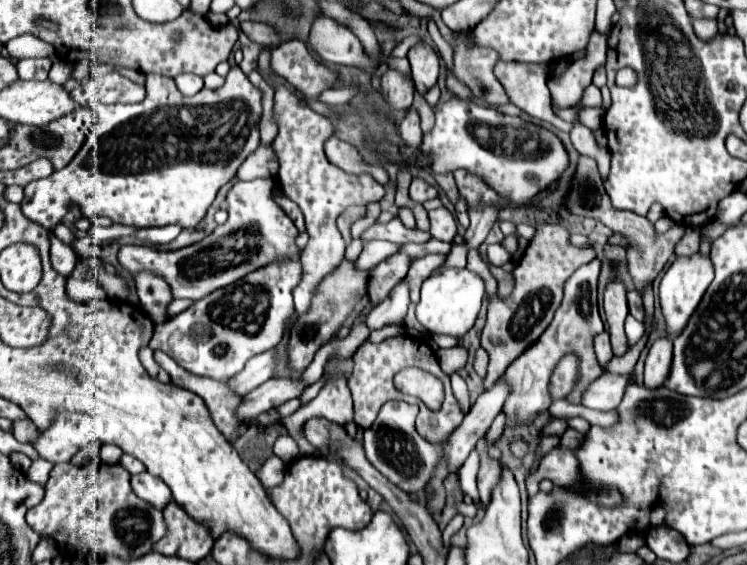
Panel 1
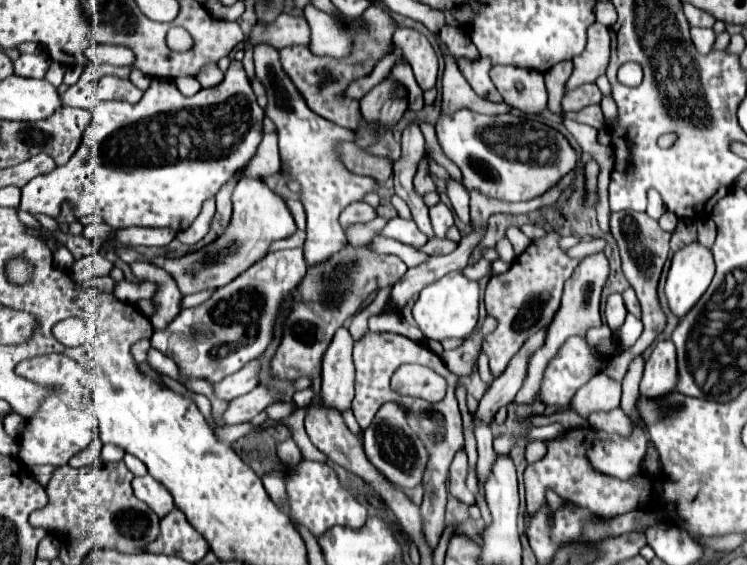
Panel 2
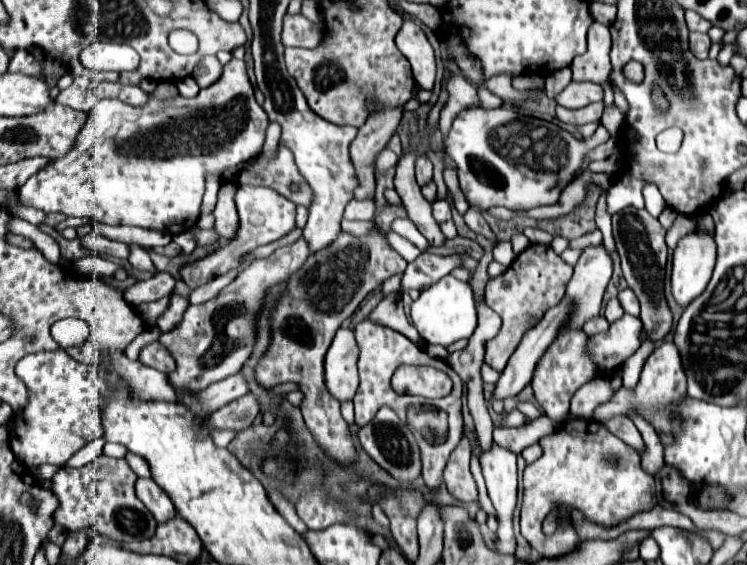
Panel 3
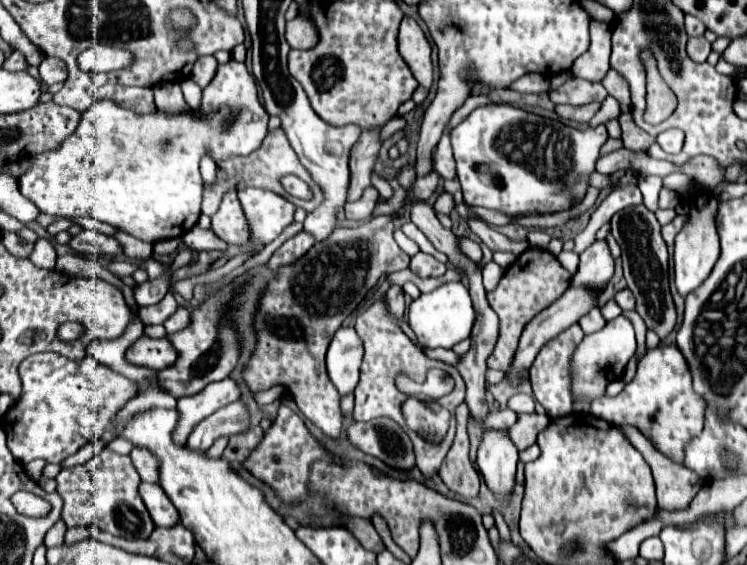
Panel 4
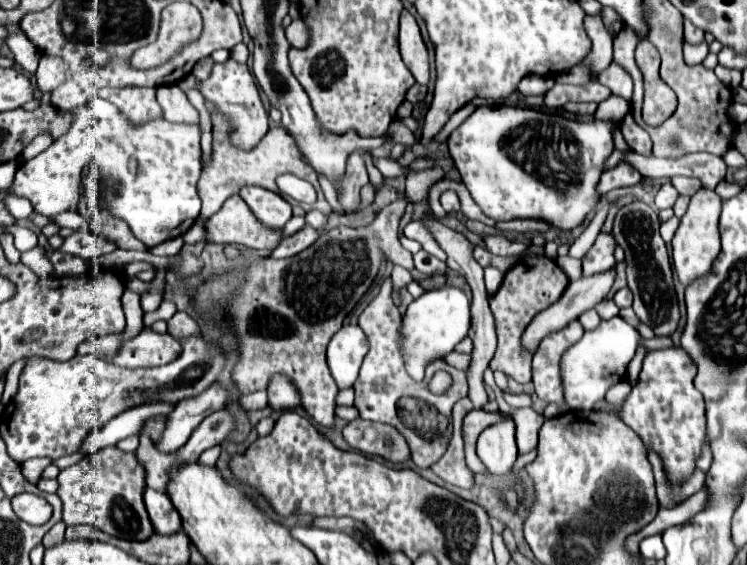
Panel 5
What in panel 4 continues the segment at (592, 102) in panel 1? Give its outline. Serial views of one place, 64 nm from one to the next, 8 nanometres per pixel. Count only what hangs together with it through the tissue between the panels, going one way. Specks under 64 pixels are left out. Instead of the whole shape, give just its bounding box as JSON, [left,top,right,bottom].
[550,78,608,106]

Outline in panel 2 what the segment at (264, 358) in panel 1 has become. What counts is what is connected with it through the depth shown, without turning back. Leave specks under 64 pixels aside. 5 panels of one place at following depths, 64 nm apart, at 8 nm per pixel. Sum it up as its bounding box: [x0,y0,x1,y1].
[216,360,260,400]

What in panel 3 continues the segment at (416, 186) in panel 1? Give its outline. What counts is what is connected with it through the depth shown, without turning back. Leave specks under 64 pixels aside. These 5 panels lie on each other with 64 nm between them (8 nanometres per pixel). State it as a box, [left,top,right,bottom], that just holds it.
[416,154,432,186]

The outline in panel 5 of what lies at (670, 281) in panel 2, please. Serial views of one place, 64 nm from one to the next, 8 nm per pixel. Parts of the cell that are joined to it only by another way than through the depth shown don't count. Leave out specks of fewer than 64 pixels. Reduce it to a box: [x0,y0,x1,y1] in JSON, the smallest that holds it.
[672,188,720,288]

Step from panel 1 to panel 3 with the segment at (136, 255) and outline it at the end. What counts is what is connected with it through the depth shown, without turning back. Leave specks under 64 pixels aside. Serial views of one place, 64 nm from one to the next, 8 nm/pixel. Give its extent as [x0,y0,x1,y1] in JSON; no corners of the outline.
[82,184,296,290]

